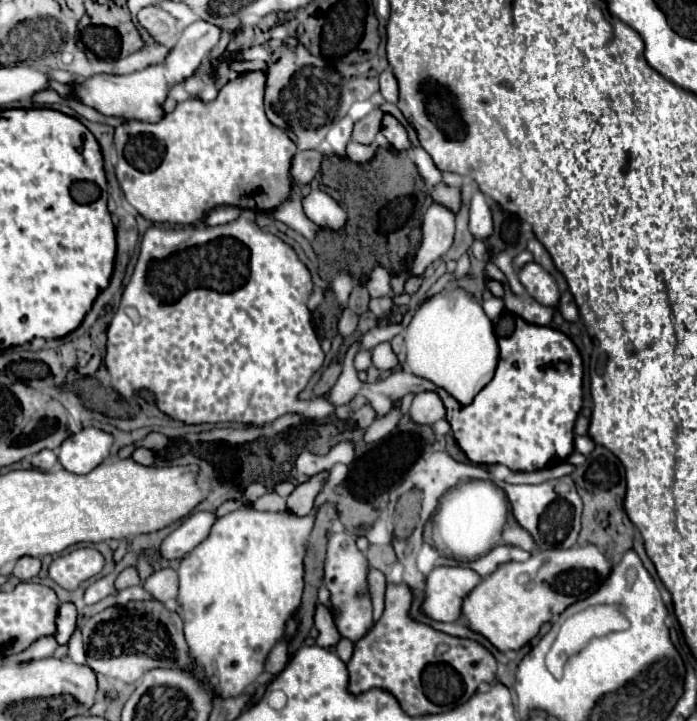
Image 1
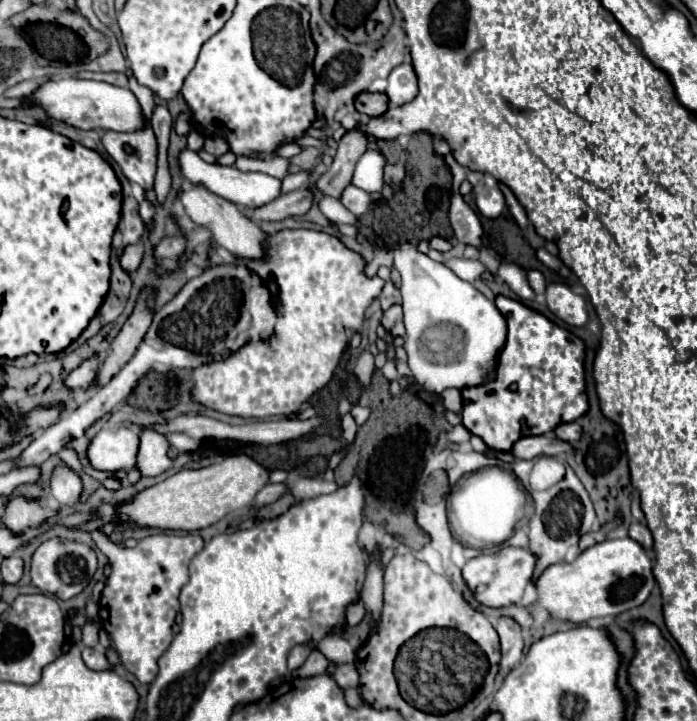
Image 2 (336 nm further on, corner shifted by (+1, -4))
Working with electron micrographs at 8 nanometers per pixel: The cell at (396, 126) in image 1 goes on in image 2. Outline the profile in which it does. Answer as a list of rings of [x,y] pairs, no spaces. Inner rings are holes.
[[[360,93],[356,97],[356,109],[368,117],[380,117],[388,109],[388,97],[384,93]]]

